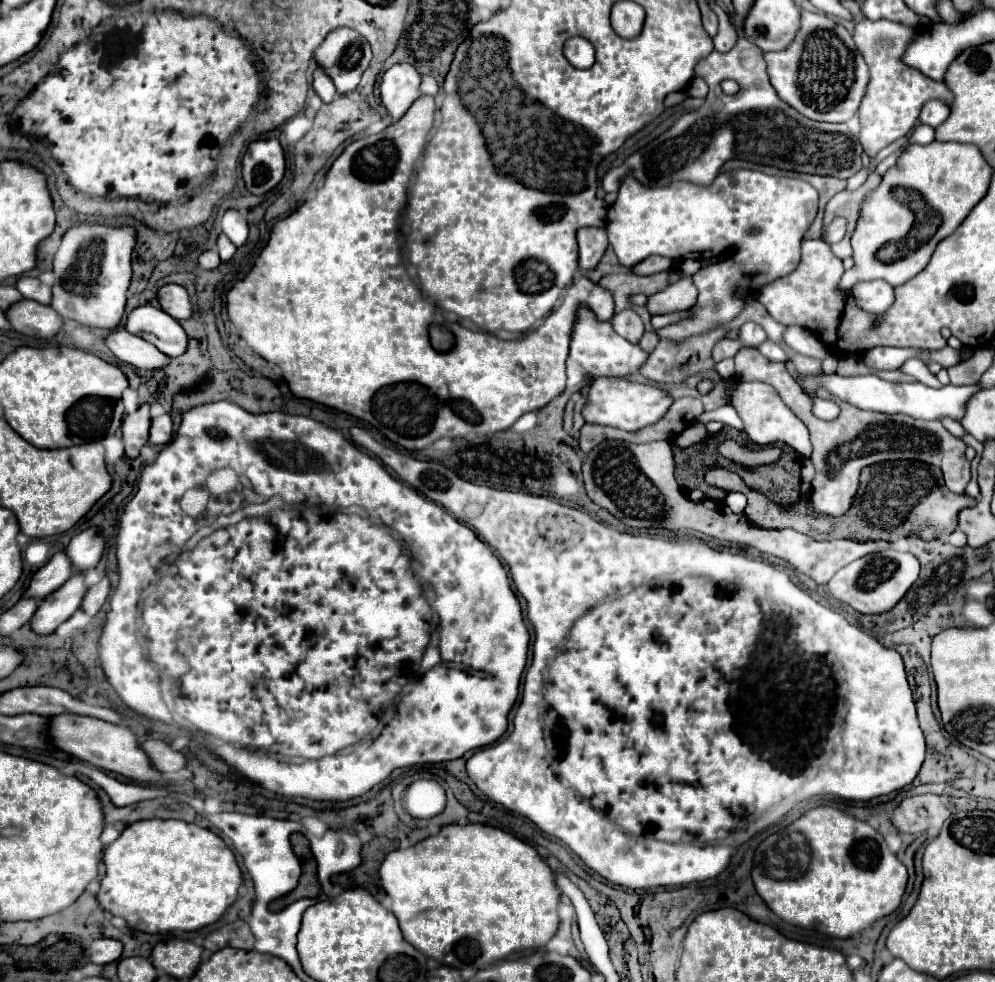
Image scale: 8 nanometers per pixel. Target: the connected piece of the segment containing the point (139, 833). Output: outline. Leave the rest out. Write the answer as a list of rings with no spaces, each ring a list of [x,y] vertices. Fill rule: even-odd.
[[[146,819],[146,821],[136,821],[128,825],[122,831],[122,835],[112,845],[108,845],[104,853],[106,875],[98,891],[100,905],[112,915],[126,919],[126,923],[132,929],[144,933],[196,931],[216,923],[226,913],[226,909],[236,901],[238,889],[242,885],[242,873],[234,853],[216,833],[202,829],[198,825],[176,819]]]

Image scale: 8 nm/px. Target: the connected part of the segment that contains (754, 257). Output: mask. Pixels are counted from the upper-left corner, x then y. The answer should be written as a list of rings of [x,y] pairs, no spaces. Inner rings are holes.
[[[732,169],[720,173],[708,187],[684,181],[668,183],[668,187],[644,187],[632,175],[624,177],[618,199],[608,207],[606,217],[608,240],[620,265],[632,267],[648,255],[714,259],[730,247],[738,249],[724,263],[714,263],[692,275],[698,287],[694,317],[660,329],[658,337],[686,339],[718,327],[742,311],[744,301],[734,297],[736,287],[756,291],[760,285],[796,269],[800,241],[818,211],[818,191],[804,179],[794,177],[794,173],[800,172],[787,171],[778,177],[752,169]]]

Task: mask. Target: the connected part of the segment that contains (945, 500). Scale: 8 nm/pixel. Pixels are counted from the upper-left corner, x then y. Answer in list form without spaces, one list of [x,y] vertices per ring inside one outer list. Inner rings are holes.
[[[922,461],[876,463],[862,469],[854,503],[848,513],[836,521],[836,531],[832,535],[836,539],[854,541],[896,541],[898,537],[920,537],[928,541],[942,533],[952,533],[958,525],[958,513],[972,505],[976,505],[976,499],[968,495],[954,495],[946,489],[938,467]],[[884,509],[890,511],[892,523],[884,521]]]

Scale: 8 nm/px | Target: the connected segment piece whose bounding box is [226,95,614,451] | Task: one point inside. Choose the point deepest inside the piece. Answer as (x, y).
(328, 300)

